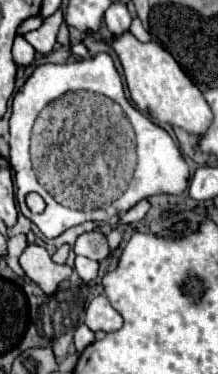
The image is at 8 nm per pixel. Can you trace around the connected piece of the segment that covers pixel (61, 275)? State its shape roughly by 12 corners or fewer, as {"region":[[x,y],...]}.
{"region":[[40,245],[20,257],[24,273],[46,293],[72,275]]}

